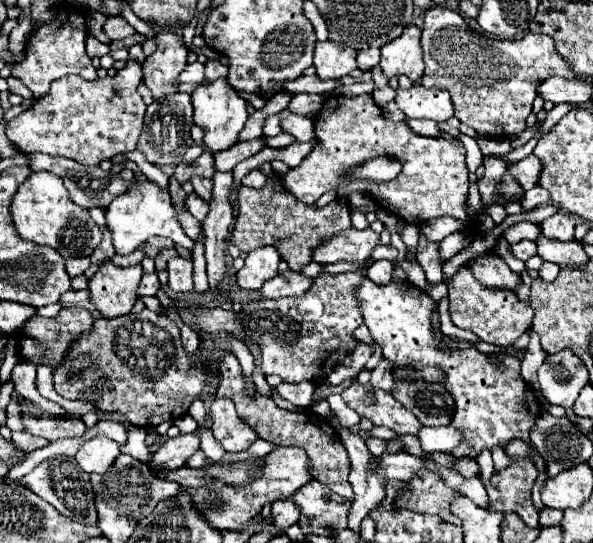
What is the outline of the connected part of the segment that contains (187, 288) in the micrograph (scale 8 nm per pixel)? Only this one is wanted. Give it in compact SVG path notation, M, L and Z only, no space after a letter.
M175 256L169 260L167 264L167 272L169 272L169 288L173 292L193 292L193 262L185 260L181 256Z

